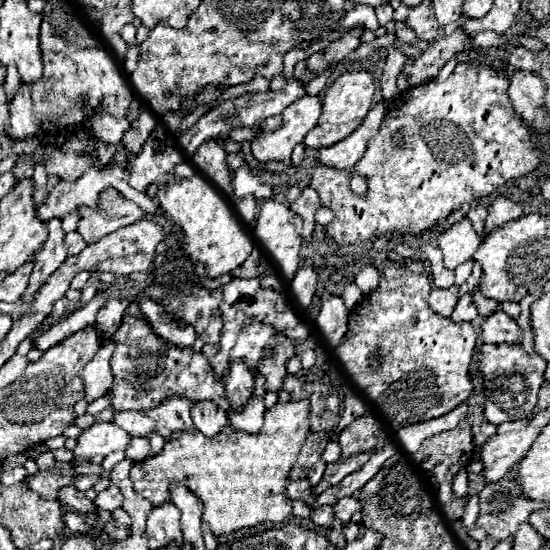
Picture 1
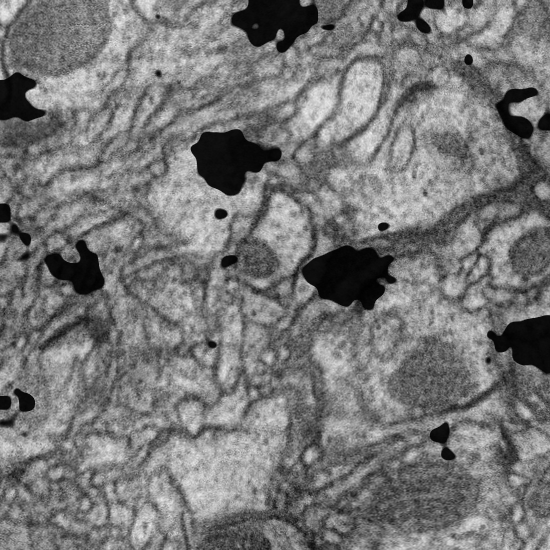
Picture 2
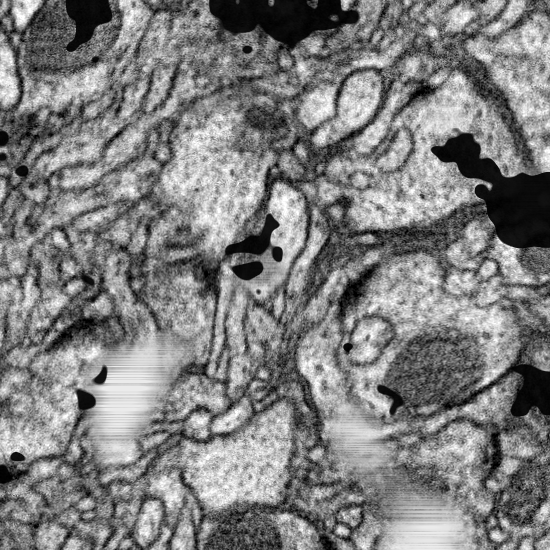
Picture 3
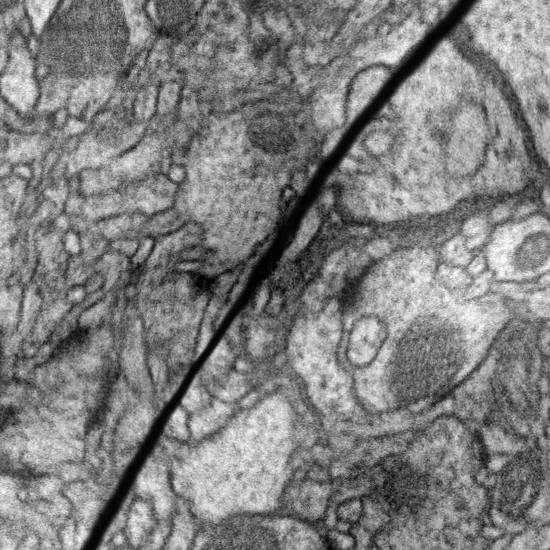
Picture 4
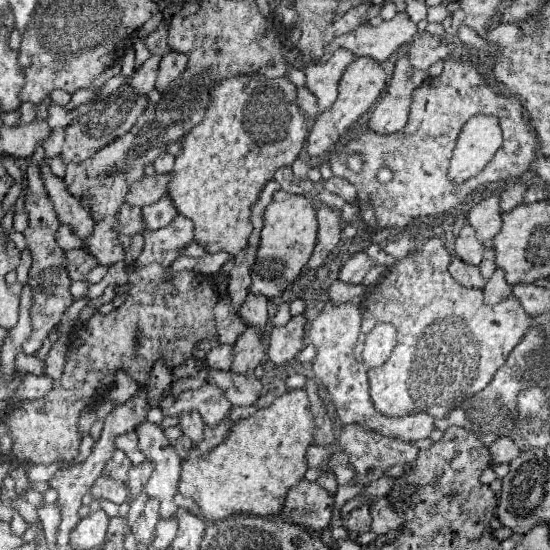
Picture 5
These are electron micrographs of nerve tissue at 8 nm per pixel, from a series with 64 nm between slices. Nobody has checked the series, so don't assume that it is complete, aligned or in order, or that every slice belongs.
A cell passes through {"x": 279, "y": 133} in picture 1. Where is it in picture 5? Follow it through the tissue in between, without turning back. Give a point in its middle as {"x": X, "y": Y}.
{"x": 323, "y": 81}

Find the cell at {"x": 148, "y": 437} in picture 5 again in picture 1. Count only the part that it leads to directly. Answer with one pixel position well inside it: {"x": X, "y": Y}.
{"x": 186, "y": 501}

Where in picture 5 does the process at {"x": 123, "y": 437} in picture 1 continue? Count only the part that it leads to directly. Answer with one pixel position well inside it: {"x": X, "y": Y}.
{"x": 128, "y": 443}

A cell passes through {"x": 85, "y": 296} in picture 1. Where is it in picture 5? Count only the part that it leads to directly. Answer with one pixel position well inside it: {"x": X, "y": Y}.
{"x": 68, "y": 212}

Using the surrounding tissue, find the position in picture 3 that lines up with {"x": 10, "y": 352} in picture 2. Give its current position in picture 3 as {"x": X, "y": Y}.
{"x": 15, "y": 353}

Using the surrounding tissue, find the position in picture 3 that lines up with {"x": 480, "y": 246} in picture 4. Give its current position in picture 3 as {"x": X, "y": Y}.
{"x": 487, "y": 248}

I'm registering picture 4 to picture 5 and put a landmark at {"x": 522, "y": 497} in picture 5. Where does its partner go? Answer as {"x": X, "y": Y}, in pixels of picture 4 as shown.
{"x": 516, "y": 495}

